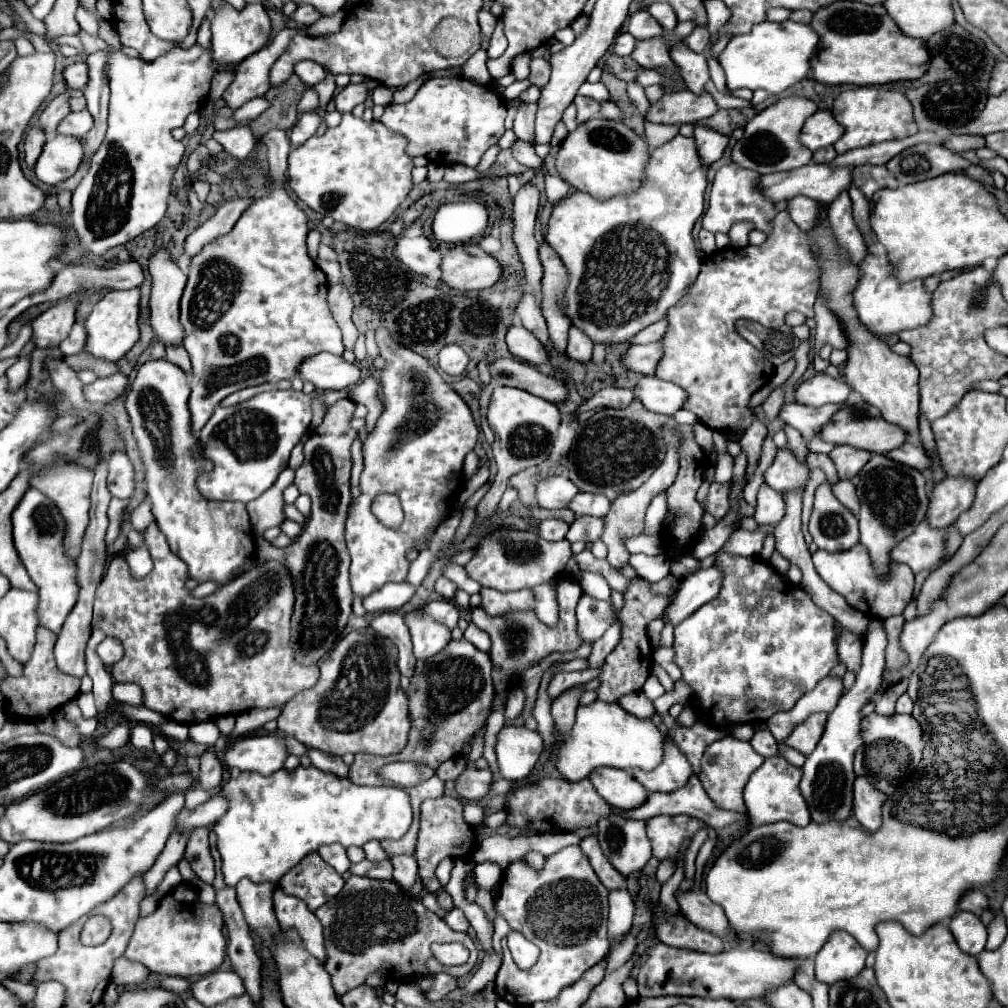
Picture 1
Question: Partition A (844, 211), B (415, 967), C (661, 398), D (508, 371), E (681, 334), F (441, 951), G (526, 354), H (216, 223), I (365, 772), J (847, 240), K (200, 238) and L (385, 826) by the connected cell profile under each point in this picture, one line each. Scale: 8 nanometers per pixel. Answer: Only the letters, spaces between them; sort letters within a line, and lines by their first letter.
A J
B
C
D
E
F
G
H K
I
L

